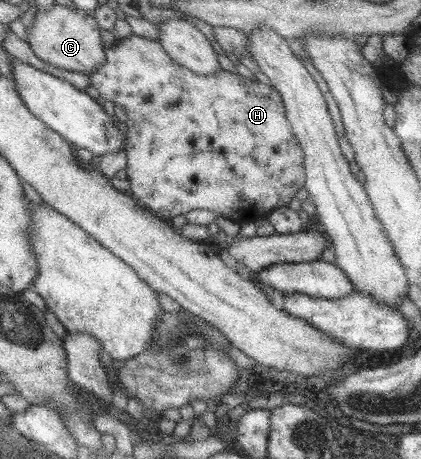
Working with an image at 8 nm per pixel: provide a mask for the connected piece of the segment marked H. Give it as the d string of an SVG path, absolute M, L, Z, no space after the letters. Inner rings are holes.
M132 34L124 39L117 40L113 47L105 48L106 61L96 72L88 74L90 85L99 91L100 96L114 102L114 106L122 106L128 116L127 132L125 135L124 150L127 152L127 178L130 181L131 194L135 201L149 208L154 214L170 220L179 214L196 209L214 211L216 216L224 216L239 224L249 223L269 216L280 206L288 205L300 188L305 187L306 170L303 164L303 150L296 136L291 132L291 126L285 114L285 104L278 91L261 81L254 81L239 73L220 70L208 76L199 75L192 70L176 63L158 40L144 38Z

